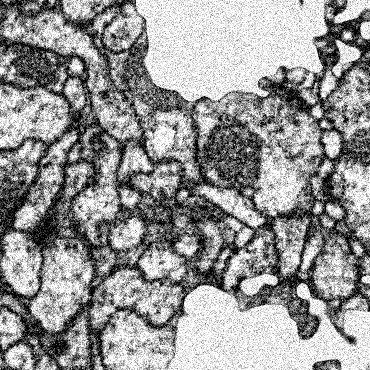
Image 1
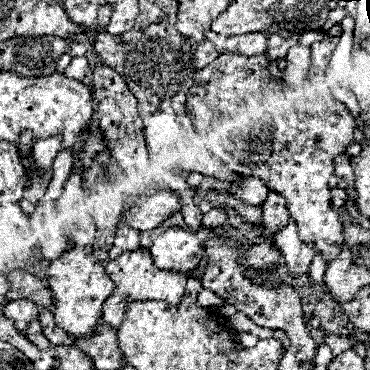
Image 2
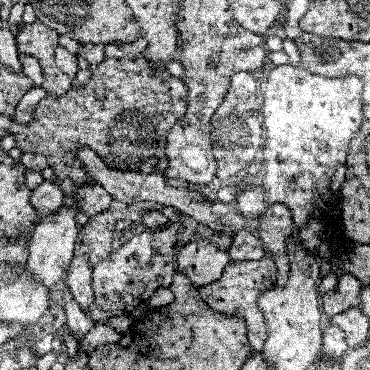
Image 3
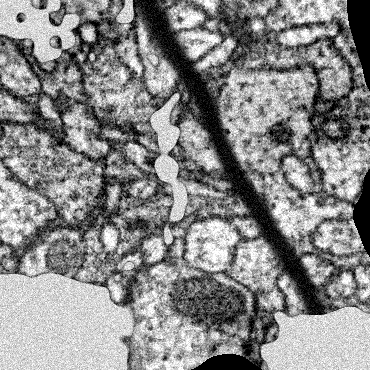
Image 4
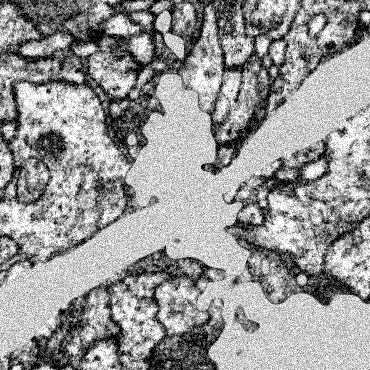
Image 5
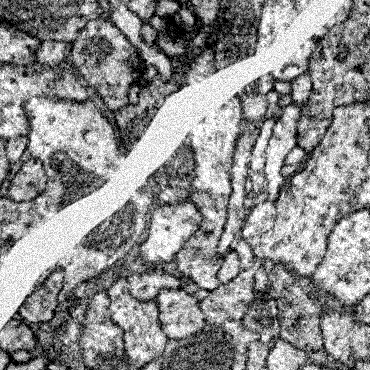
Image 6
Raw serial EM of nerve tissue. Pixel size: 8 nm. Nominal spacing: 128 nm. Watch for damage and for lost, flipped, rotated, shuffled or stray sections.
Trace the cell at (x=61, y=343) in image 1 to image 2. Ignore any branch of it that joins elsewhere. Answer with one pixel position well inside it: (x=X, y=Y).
(x=104, y=349)

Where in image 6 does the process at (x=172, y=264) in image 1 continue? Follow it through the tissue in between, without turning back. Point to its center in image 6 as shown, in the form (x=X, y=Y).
(x=180, y=315)

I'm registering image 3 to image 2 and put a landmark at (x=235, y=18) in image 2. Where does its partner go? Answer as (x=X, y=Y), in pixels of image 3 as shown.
(x=126, y=14)

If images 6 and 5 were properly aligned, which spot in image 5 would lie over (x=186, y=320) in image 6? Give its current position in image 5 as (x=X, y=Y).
(x=187, y=326)

